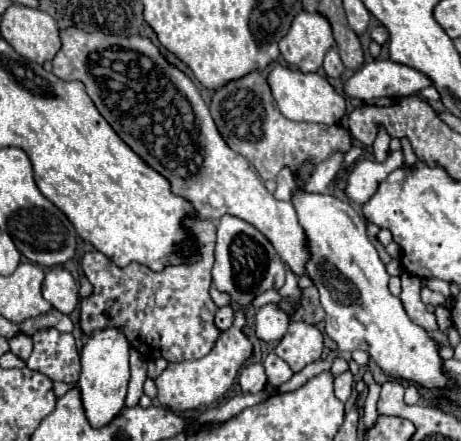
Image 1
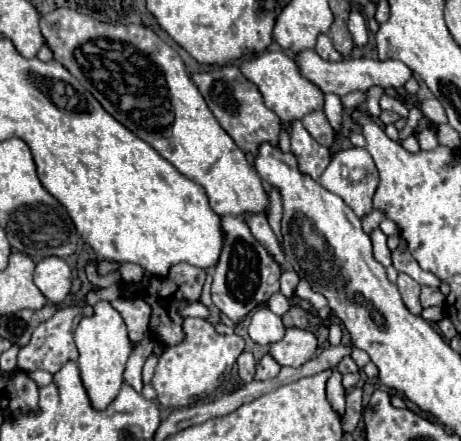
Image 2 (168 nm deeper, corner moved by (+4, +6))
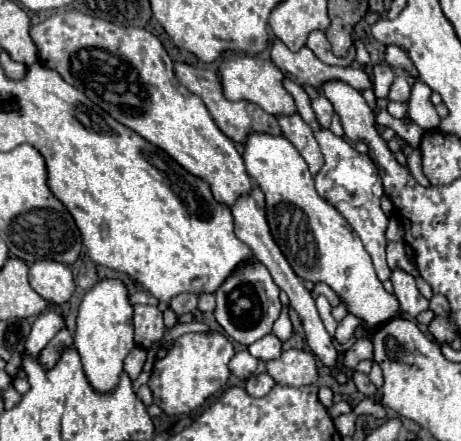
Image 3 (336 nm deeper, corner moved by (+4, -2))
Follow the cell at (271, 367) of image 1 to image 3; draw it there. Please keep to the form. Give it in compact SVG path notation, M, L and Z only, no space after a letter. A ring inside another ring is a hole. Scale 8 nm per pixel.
M268 372L254 374L254 376L250 376L248 382L246 382L246 392L248 392L250 396L254 396L254 398L260 398L260 396L266 396L266 394L272 390L274 384L276 384L276 382L274 382L274 378L272 378Z

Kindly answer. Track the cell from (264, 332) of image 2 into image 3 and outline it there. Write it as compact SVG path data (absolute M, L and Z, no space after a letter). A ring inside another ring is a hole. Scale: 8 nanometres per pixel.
M270 332L270 334L266 334L264 338L260 338L260 340L256 340L254 344L250 344L248 346L248 352L254 356L254 358L258 358L258 360L274 360L274 358L280 358L280 354L282 354L282 342Z

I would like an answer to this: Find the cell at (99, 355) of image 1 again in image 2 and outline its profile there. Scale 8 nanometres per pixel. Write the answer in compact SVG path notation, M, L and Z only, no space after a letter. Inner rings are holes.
M108 300L96 302L92 306L92 310L94 310L92 316L86 316L84 320L78 322L78 326L74 330L74 340L76 340L78 352L80 352L78 366L80 366L82 382L90 396L90 402L96 410L104 410L120 392L120 386L124 382L122 374L124 374L126 358L132 352L132 342L128 338L126 324L124 324L120 312L116 312Z

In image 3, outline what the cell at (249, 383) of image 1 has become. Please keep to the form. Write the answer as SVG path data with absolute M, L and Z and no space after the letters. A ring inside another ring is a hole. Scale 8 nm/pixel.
M248 350L236 352L236 356L230 360L230 372L244 380L248 380L256 372L256 368L258 368L258 360Z

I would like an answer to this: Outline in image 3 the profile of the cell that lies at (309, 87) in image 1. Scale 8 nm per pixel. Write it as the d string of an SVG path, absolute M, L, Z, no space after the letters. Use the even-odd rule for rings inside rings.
M232 56L220 66L220 80L224 86L224 96L228 100L248 100L258 104L272 116L292 116L296 114L296 104L290 92L284 88L284 74L272 60L262 60L254 56Z

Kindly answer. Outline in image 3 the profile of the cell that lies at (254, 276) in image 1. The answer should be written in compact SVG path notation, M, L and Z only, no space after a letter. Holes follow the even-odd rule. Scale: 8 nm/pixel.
M256 258L244 260L216 290L216 310L214 310L216 322L226 330L230 338L234 338L244 346L250 346L252 342L260 340L272 330L272 324L282 308L278 292L280 292L278 286L272 282L270 272L260 260Z

